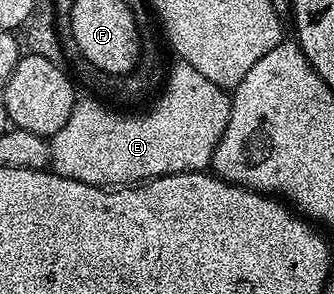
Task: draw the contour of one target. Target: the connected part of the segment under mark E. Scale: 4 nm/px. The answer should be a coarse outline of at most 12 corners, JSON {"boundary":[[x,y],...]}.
{"boundary":[[181,62],[139,116],[79,99],[50,164],[97,188],[209,169],[227,89]]}

